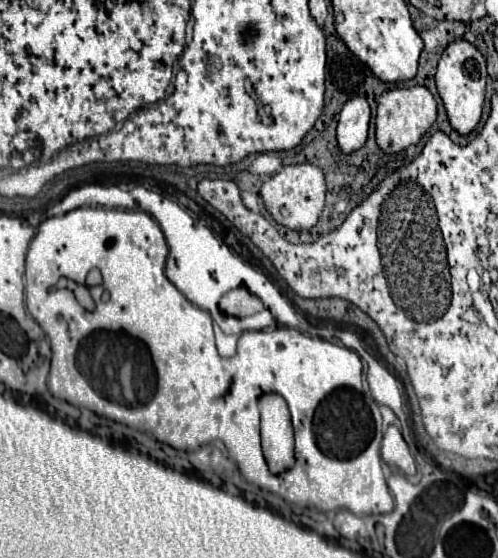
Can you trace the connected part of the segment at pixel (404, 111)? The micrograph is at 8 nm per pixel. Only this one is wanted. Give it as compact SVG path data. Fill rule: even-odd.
M425 86L387 90L383 92L377 104L377 118L375 118L377 144L385 154L397 154L407 146L417 144L421 136L433 126L435 118L437 118L437 102Z

